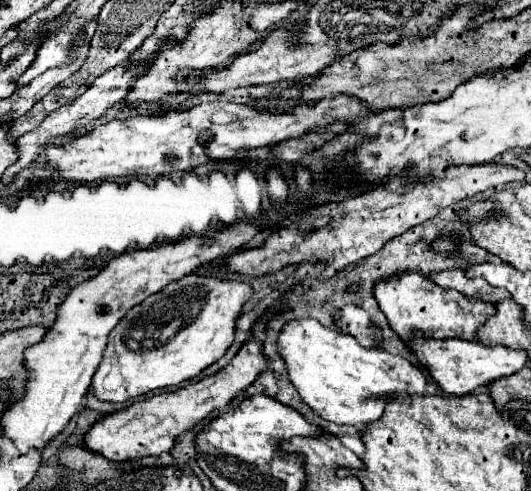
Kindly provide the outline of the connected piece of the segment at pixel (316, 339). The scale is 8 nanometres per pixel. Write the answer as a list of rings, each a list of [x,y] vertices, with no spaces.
[[[315,319],[289,321],[279,335],[279,353],[287,361],[289,379],[301,399],[325,421],[337,425],[353,425],[363,431],[369,423],[379,421],[393,395],[427,395],[427,379],[419,367],[379,347],[367,349],[355,337],[327,329]]]

